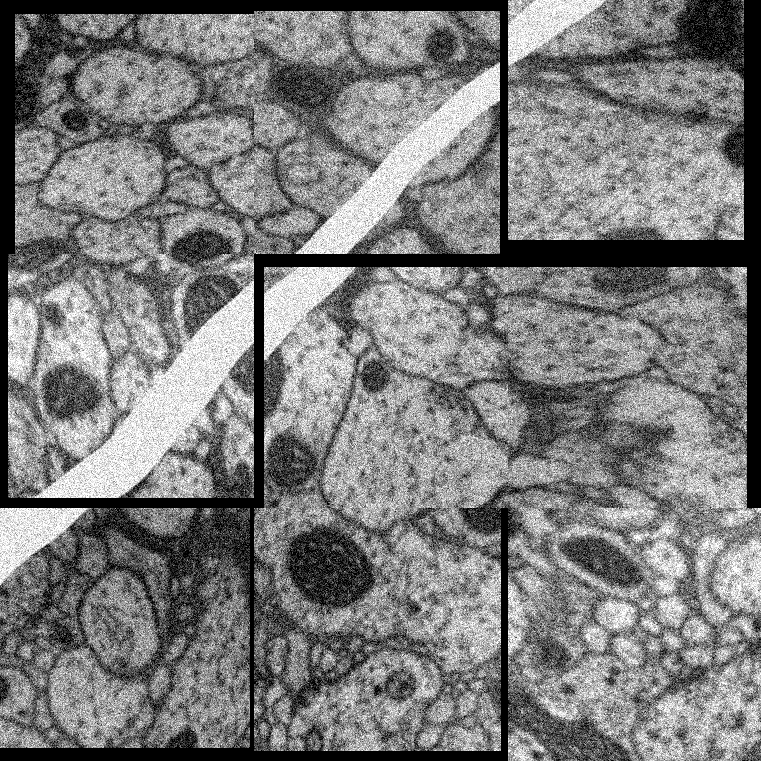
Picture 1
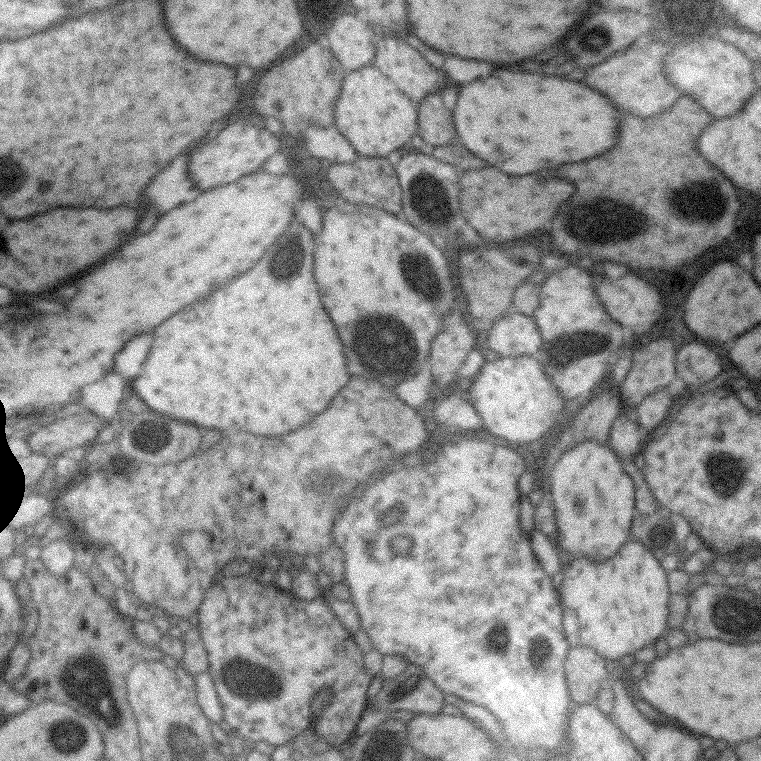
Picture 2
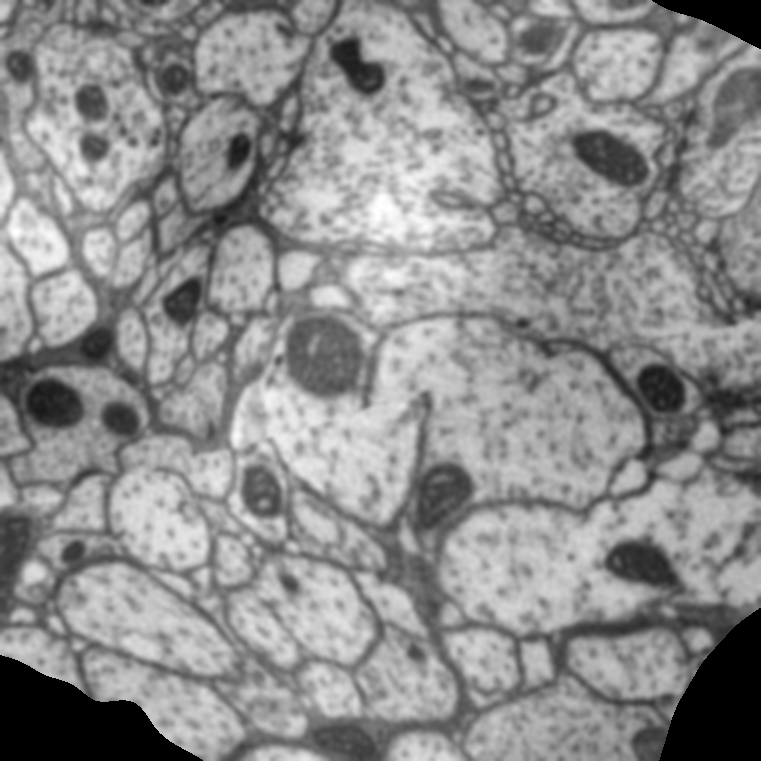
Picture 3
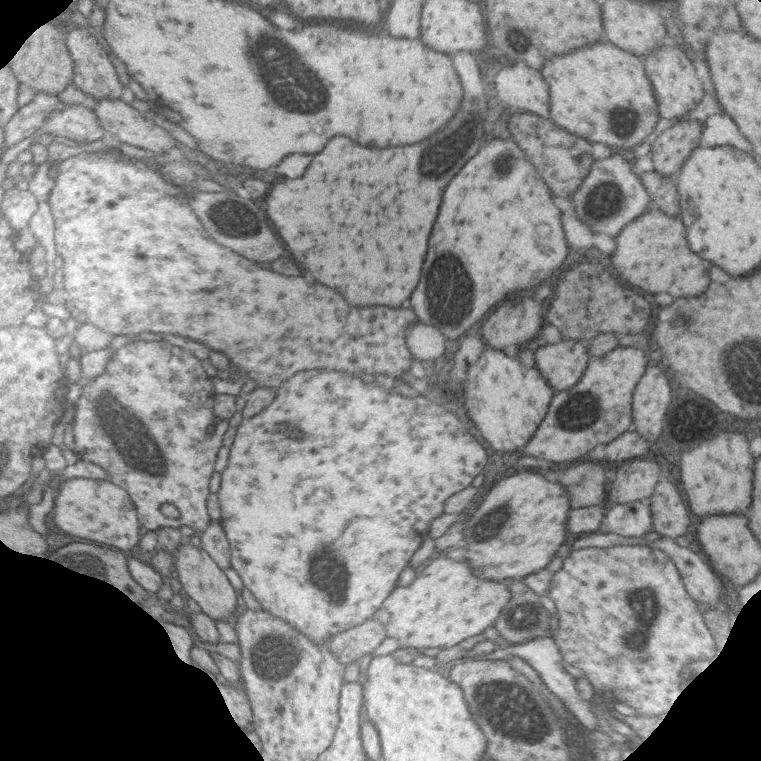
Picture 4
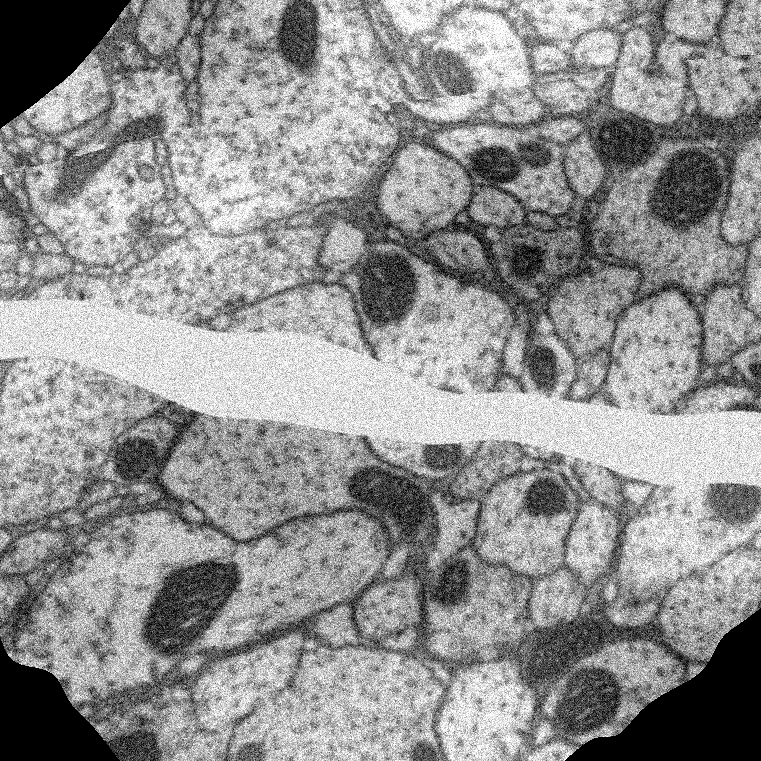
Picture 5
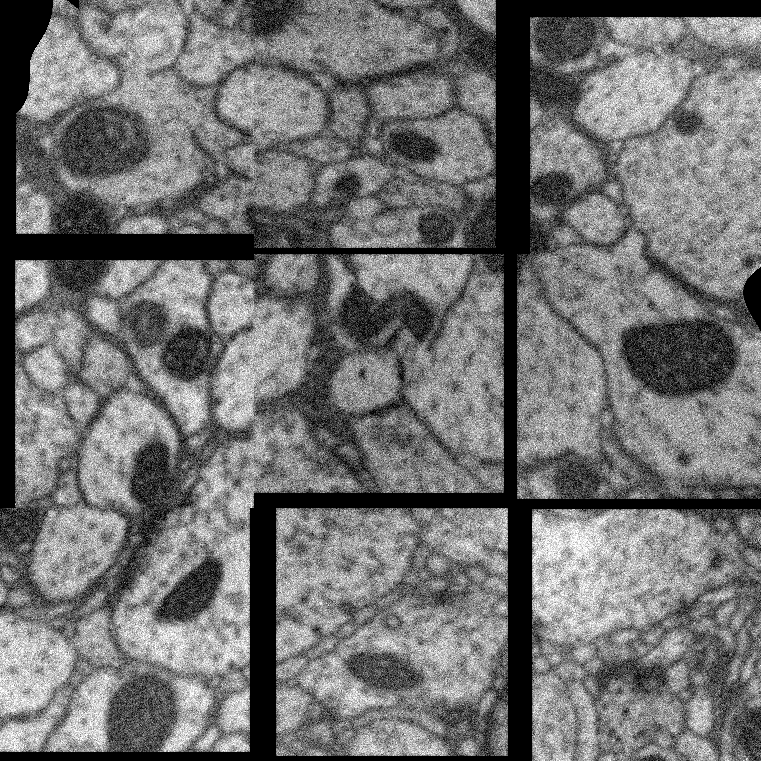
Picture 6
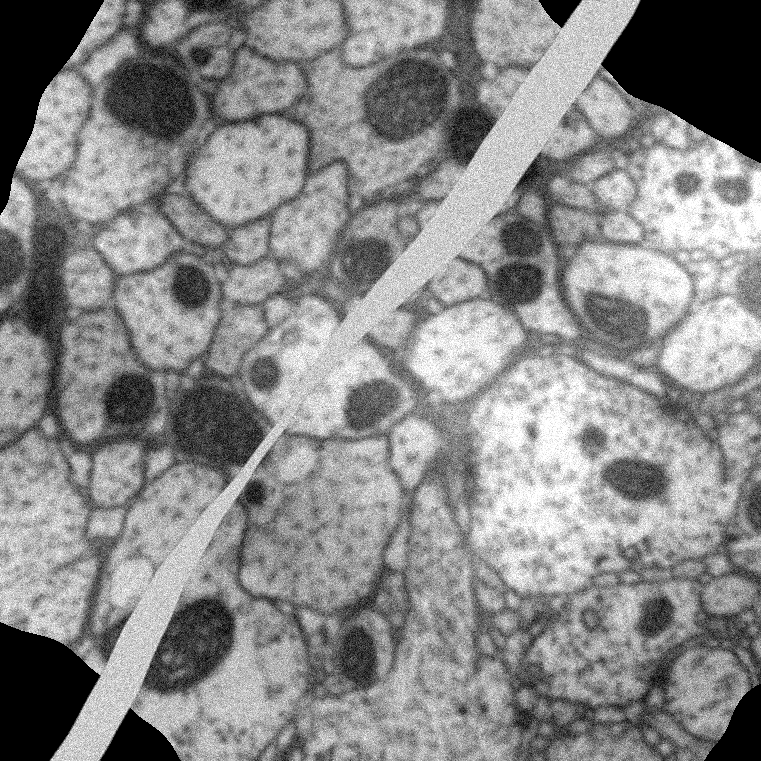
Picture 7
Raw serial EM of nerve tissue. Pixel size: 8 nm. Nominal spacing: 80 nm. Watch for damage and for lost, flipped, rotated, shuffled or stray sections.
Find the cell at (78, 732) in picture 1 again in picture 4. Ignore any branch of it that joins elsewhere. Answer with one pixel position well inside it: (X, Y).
(441, 607)

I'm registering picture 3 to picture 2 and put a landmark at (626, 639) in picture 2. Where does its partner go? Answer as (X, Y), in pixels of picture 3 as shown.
(262, 15)

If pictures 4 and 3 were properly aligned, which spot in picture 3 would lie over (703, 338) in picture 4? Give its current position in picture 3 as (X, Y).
(109, 419)

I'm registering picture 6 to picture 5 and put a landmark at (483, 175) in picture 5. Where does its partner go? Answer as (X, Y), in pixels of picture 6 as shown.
(201, 348)

